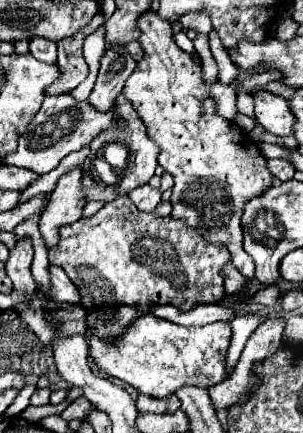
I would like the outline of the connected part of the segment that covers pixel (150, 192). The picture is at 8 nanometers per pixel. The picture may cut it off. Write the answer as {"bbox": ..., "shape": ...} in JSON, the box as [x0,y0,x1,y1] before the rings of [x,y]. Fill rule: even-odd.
{"bbox":[128,185,162,211],"shape":[[[142,185],[142,187],[136,187],[128,197],[134,201],[134,205],[140,211],[154,211],[156,205],[162,201],[162,191],[150,185]]]}

